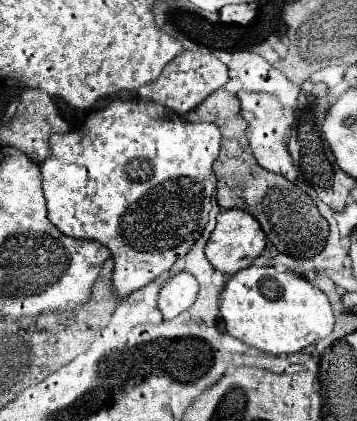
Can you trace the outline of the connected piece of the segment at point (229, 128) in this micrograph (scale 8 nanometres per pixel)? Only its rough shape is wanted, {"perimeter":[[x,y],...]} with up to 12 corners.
{"perimeter":[[221,88],[185,120],[221,128],[217,204],[241,208],[281,254],[325,248],[299,186],[253,164],[239,98]]}

